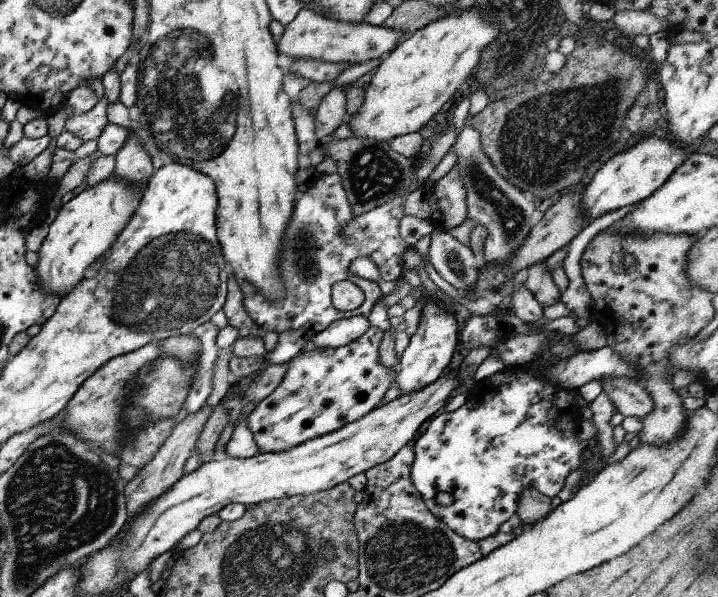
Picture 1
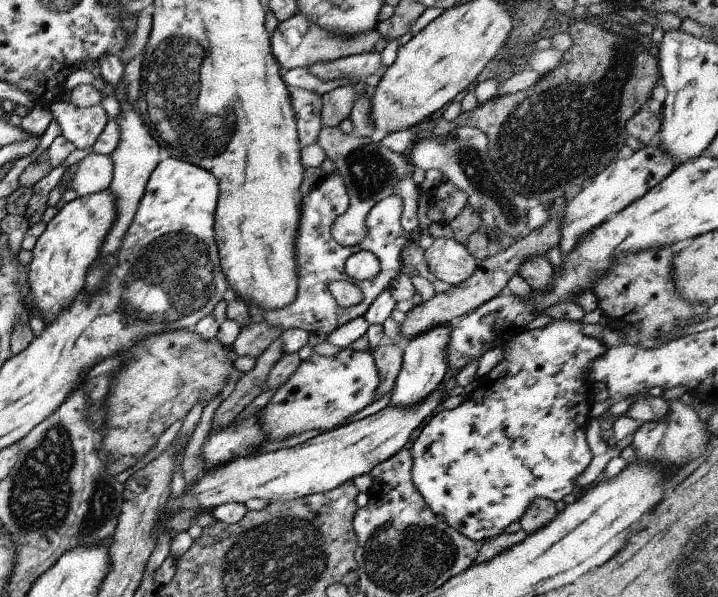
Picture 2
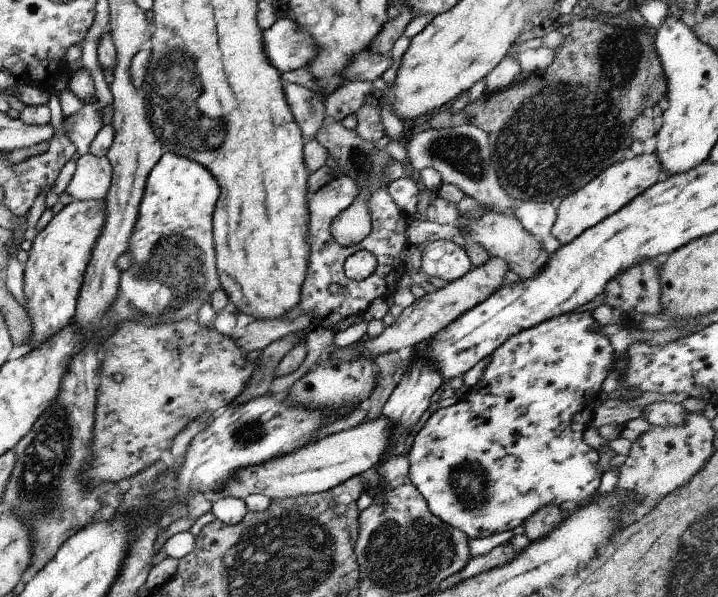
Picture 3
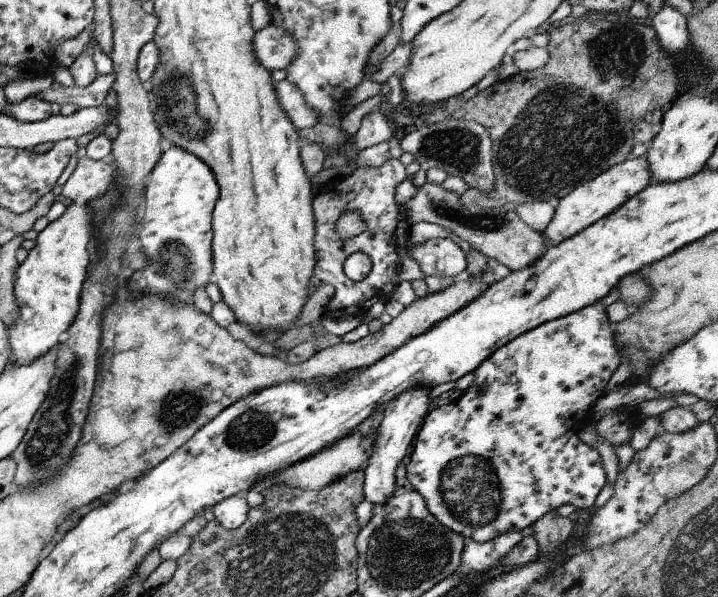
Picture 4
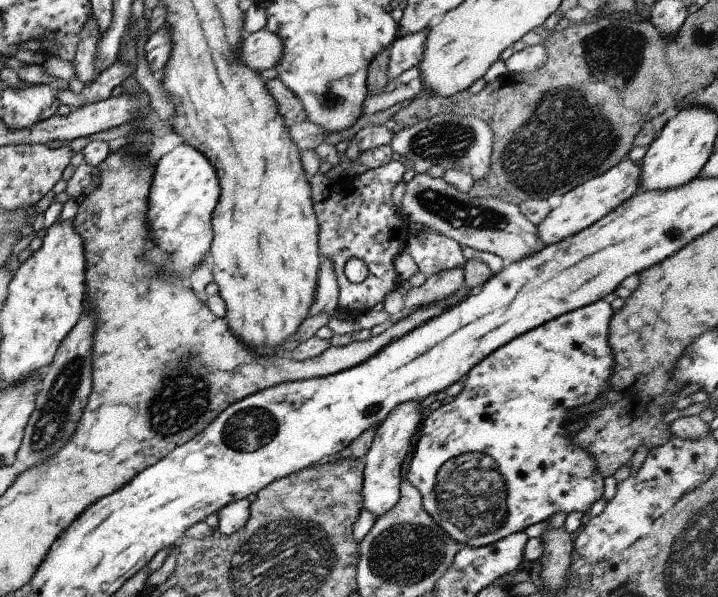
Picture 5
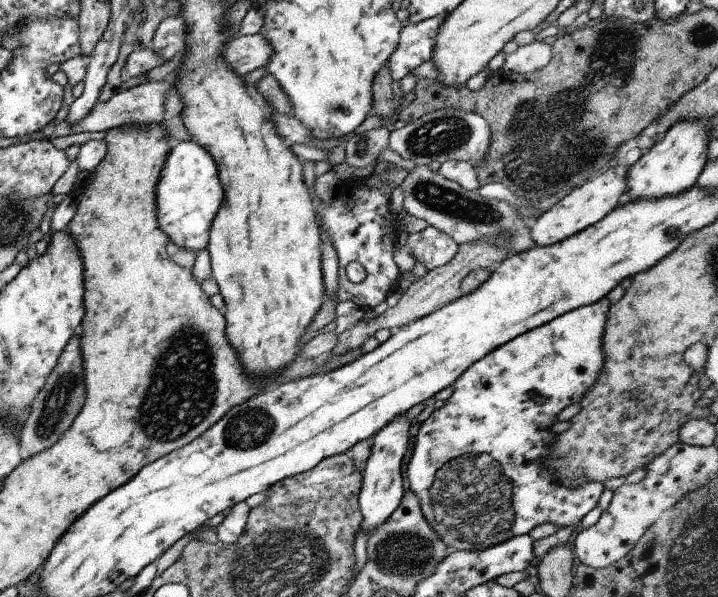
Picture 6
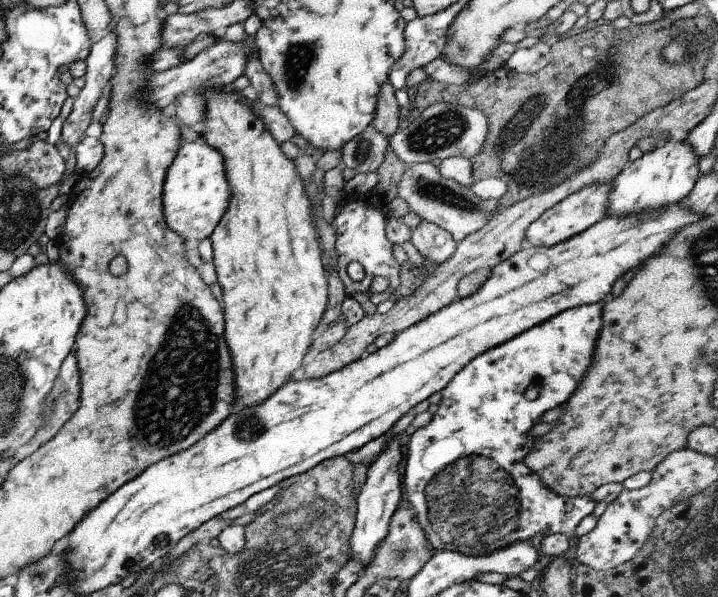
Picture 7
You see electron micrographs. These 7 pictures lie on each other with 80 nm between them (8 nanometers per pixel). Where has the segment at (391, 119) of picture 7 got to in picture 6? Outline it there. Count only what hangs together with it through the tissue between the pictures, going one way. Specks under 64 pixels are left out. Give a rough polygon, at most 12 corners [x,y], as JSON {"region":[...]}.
{"region":[[388,63],[372,80],[371,114],[381,117],[389,130],[397,107],[391,91]]}

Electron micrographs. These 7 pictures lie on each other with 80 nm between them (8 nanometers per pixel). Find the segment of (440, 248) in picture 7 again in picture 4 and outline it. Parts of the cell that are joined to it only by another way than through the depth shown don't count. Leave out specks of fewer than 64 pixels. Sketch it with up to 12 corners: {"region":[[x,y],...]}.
{"region":[[451,239],[406,247],[425,277],[454,278],[465,253]]}

